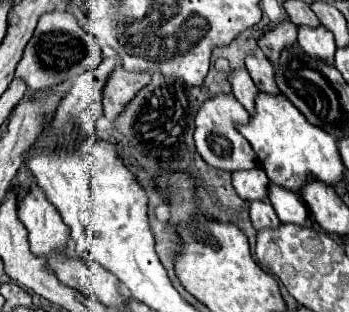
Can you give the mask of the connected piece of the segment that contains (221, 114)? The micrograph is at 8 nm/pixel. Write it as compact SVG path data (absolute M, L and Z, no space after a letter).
M216 94L208 98L204 104L200 104L198 114L194 118L196 130L194 130L194 142L198 154L204 158L206 164L220 168L220 170L250 170L256 168L256 154L250 148L248 140L234 128L234 122L246 122L250 114L244 110L244 106L232 96L232 94Z

